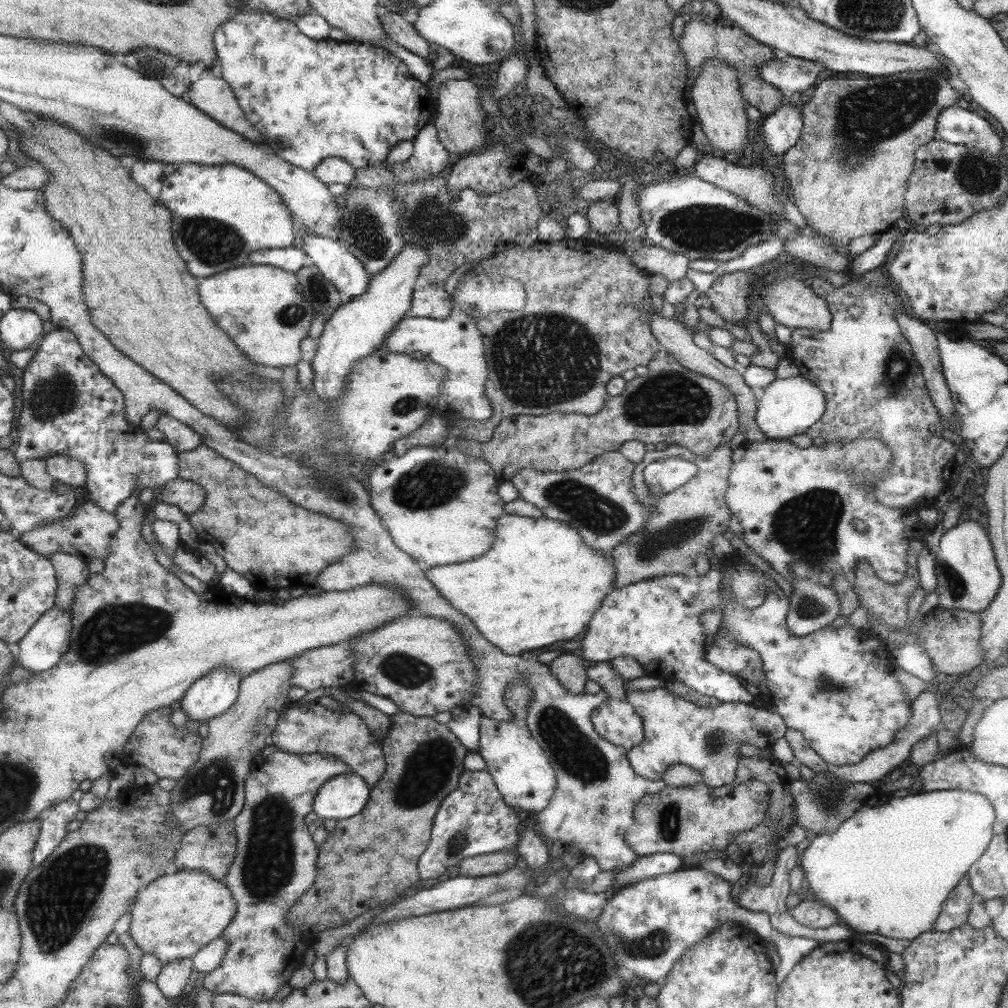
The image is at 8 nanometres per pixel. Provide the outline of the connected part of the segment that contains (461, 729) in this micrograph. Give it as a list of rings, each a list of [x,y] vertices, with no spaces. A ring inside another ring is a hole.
[[[467,706],[460,715],[448,722],[451,731],[471,752],[478,752],[482,710],[476,706]]]

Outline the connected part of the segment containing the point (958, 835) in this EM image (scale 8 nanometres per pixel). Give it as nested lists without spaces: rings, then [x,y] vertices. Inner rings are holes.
[[[937,790],[934,792],[917,792],[904,797],[891,796],[892,800],[885,797],[882,804],[870,808],[870,806],[862,806],[859,810],[853,812],[847,820],[843,820],[839,824],[839,828],[820,834],[810,846],[808,846],[802,854],[800,866],[804,867],[806,880],[808,881],[810,891],[814,893],[816,901],[828,905],[832,910],[838,913],[838,916],[845,922],[847,926],[856,930],[858,935],[867,933],[881,934],[887,938],[895,940],[912,940],[916,939],[920,934],[933,930],[937,918],[944,909],[944,904],[949,894],[957,888],[961,879],[966,877],[972,866],[976,864],[982,854],[989,848],[989,843],[992,841],[992,824],[994,824],[994,806],[992,802],[988,802],[988,798],[984,794],[978,792],[970,792],[970,790]]]

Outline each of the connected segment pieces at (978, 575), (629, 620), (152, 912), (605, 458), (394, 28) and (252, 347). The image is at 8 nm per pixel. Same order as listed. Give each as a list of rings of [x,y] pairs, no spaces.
[[[960,520],[954,528],[941,534],[938,549],[935,550],[935,568],[938,578],[934,589],[938,594],[937,606],[946,610],[983,612],[990,606],[1002,585],[1002,574],[994,560],[988,534],[974,520]]]
[[[712,557],[710,570],[704,575],[698,574],[669,574],[661,577],[648,578],[645,581],[636,582],[622,588],[614,588],[606,600],[590,620],[590,628],[586,630],[584,638],[579,640],[578,651],[582,658],[595,663],[611,661],[619,656],[632,657],[638,664],[646,668],[646,674],[652,678],[660,678],[664,682],[679,682],[682,686],[688,686],[704,696],[714,696],[722,702],[744,702],[751,704],[754,695],[750,694],[740,683],[738,677],[723,671],[720,667],[706,661],[706,648],[704,648],[704,625],[700,623],[700,616],[705,611],[716,608],[719,613],[723,607],[720,599],[720,568],[717,558]]]
[[[187,870],[172,876],[164,875],[142,890],[144,890],[142,894],[137,893],[138,902],[134,902],[132,908],[130,932],[134,943],[142,949],[144,954],[153,954],[160,960],[162,966],[172,961],[192,959],[201,949],[210,945],[210,942],[217,941],[237,914],[237,902],[234,901],[229,888],[202,870]]]
[[[619,451],[602,453],[582,469],[565,472],[544,472],[533,469],[520,470],[510,482],[518,497],[542,510],[544,518],[560,520],[578,530],[582,540],[596,552],[609,554],[620,542],[638,532],[648,516],[652,505],[642,505],[632,493],[630,480],[636,466]]]
[[[390,12],[382,16],[381,22],[382,27],[386,30],[386,36],[388,36],[390,40],[394,40],[396,44],[404,46],[404,48],[407,48],[412,54],[418,54],[418,56],[422,56],[422,58],[429,61],[433,59],[434,46],[428,43],[428,41],[416,31],[414,25],[408,23],[402,15],[398,13],[392,14],[392,12]]]
[[[246,264],[204,278],[200,290],[206,310],[218,318],[221,330],[238,342],[238,348],[252,363],[273,368],[296,366],[300,360],[300,340],[308,336],[316,308],[308,304],[294,272]]]

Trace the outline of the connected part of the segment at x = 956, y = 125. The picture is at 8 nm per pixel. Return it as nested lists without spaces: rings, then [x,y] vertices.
[[[962,106],[942,110],[937,129],[936,137],[949,143],[972,144],[972,148],[988,150],[990,154],[1002,150],[1002,130],[998,130],[990,118],[982,118],[982,114],[974,114],[974,110],[962,110]]]

